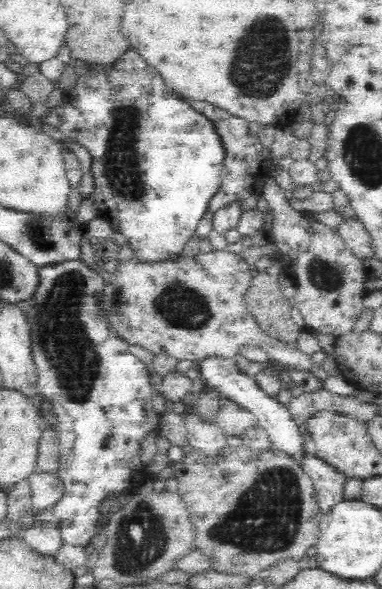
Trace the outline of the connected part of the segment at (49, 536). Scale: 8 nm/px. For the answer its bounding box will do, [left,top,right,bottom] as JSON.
[22,520,64,556]

